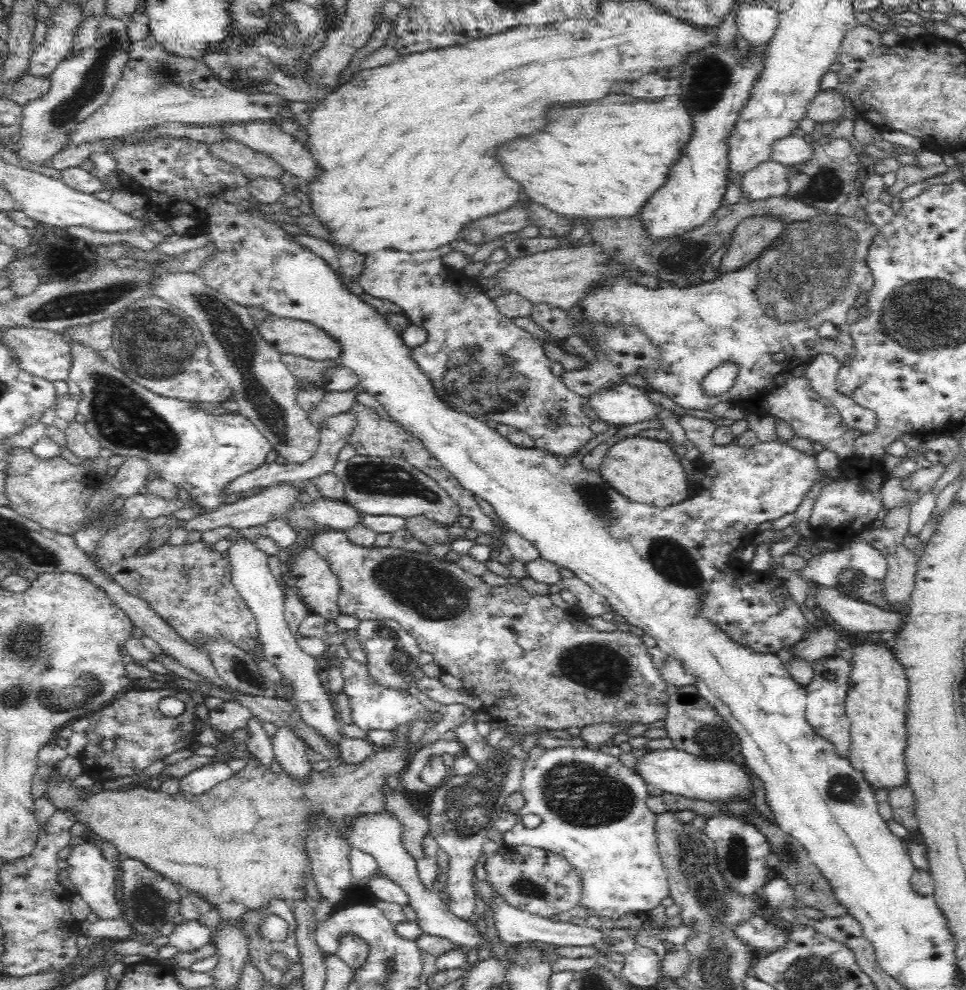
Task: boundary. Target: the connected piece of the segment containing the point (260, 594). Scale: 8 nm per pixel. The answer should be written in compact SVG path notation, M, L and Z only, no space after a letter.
M240 529L232 530L226 536L226 540L230 542L230 548L225 553L230 563L231 583L254 615L259 632L259 643L264 647L263 658L274 664L281 675L288 678L292 684L298 712L306 724L336 744L342 737L367 739L368 732L360 729L356 723L345 724L338 719L333 696L328 695L322 686L316 659L302 650L285 621L285 596L278 586L278 579L271 573L269 556L261 544L254 542L254 539L246 540L242 537Z

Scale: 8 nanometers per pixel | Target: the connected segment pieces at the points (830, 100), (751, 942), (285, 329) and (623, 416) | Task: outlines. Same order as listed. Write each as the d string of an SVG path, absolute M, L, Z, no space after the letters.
M830 89L818 93L806 107L805 117L821 124L842 117L846 104L835 89Z
M762 914L742 923L737 929L737 938L740 938L744 944L748 944L756 952L773 953L784 948L789 942L788 932L770 924L768 920L763 918Z
M273 317L256 325L264 339L282 355L295 354L316 362L338 362L344 352L339 340L307 320Z
M626 383L594 390L583 401L600 421L608 424L630 426L660 415L656 411L656 403L645 392Z

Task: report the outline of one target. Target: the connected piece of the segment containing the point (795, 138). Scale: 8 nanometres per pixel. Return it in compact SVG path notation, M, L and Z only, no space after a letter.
M800 132L790 133L770 143L771 160L784 166L809 159L811 148Z

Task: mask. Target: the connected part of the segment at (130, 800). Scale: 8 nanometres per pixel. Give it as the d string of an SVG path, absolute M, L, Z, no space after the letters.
M400 726L398 740L392 748L377 749L360 764L346 763L329 767L323 772L312 772L301 779L294 779L286 771L274 774L258 759L250 758L239 772L233 772L230 778L212 787L208 792L194 795L178 791L173 795L138 786L124 787L119 790L100 788L90 792L90 786L76 788L72 781L64 780L58 768L52 766L52 772L42 778L46 784L44 797L56 810L67 812L75 822L82 824L90 834L100 838L101 842L112 844L118 850L120 864L127 859L138 860L156 875L176 884L184 894L198 896L218 912L223 924L243 925L246 918L262 913L273 901L308 899L306 884L311 872L311 859L308 857L308 838L312 834L316 820L324 820L335 828L339 837L349 843L350 824L362 816L376 816L385 812L384 801L379 786L390 774L403 772L410 762L407 750L407 730L409 726Z

